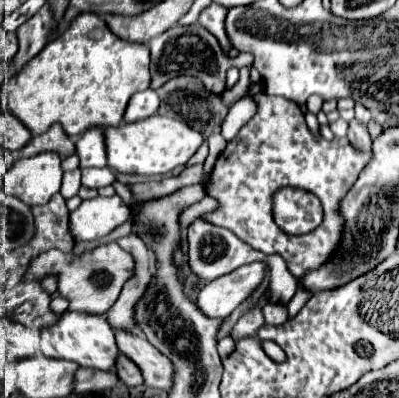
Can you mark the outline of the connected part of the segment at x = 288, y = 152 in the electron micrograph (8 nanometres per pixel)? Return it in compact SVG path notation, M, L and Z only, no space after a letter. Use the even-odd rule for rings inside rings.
M267 93L253 95L253 101L257 103L257 113L239 131L239 141L235 137L227 143L205 185L205 193L213 197L219 207L203 215L203 219L227 227L253 249L279 253L287 261L293 277L301 279L307 269L317 269L335 251L343 229L343 221L339 221L341 217L337 215L339 201L357 181L361 169L369 163L371 153L355 151L347 139L313 139L301 109L293 101ZM285 185L301 187L319 197L323 205L323 225L319 225L319 229L307 235L287 235L275 225L271 217L271 195Z

